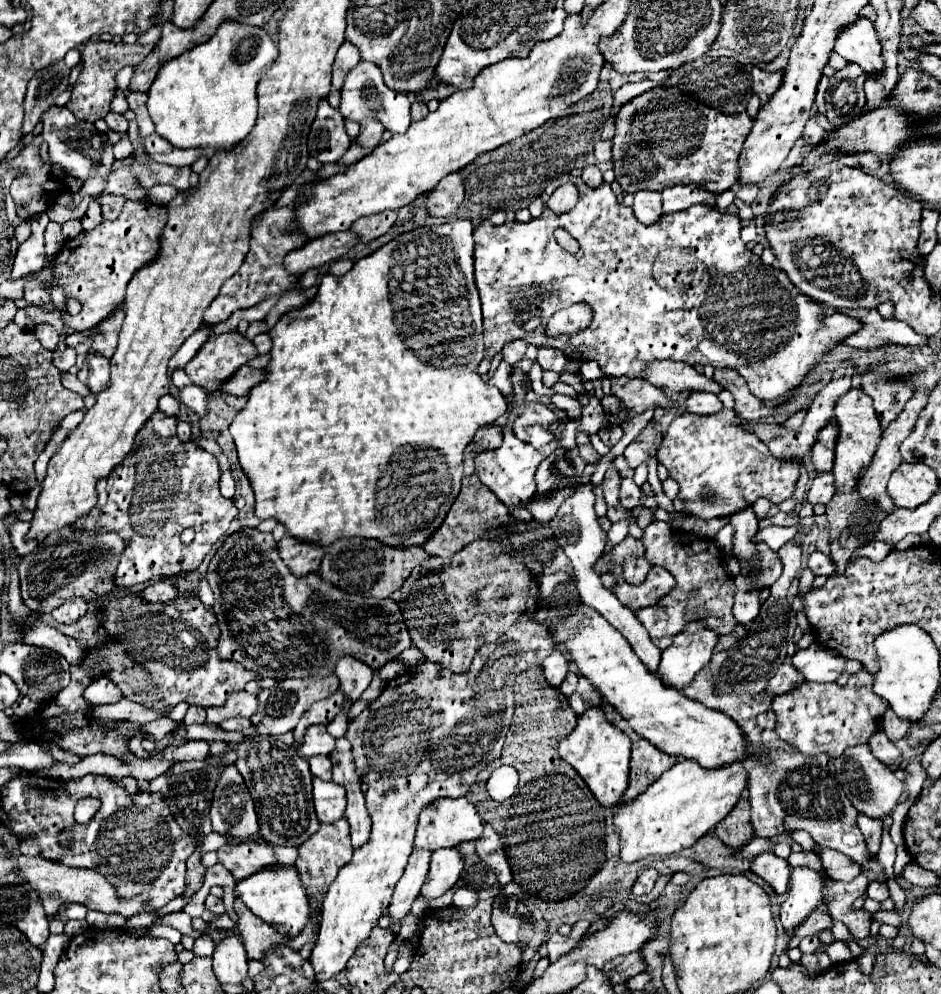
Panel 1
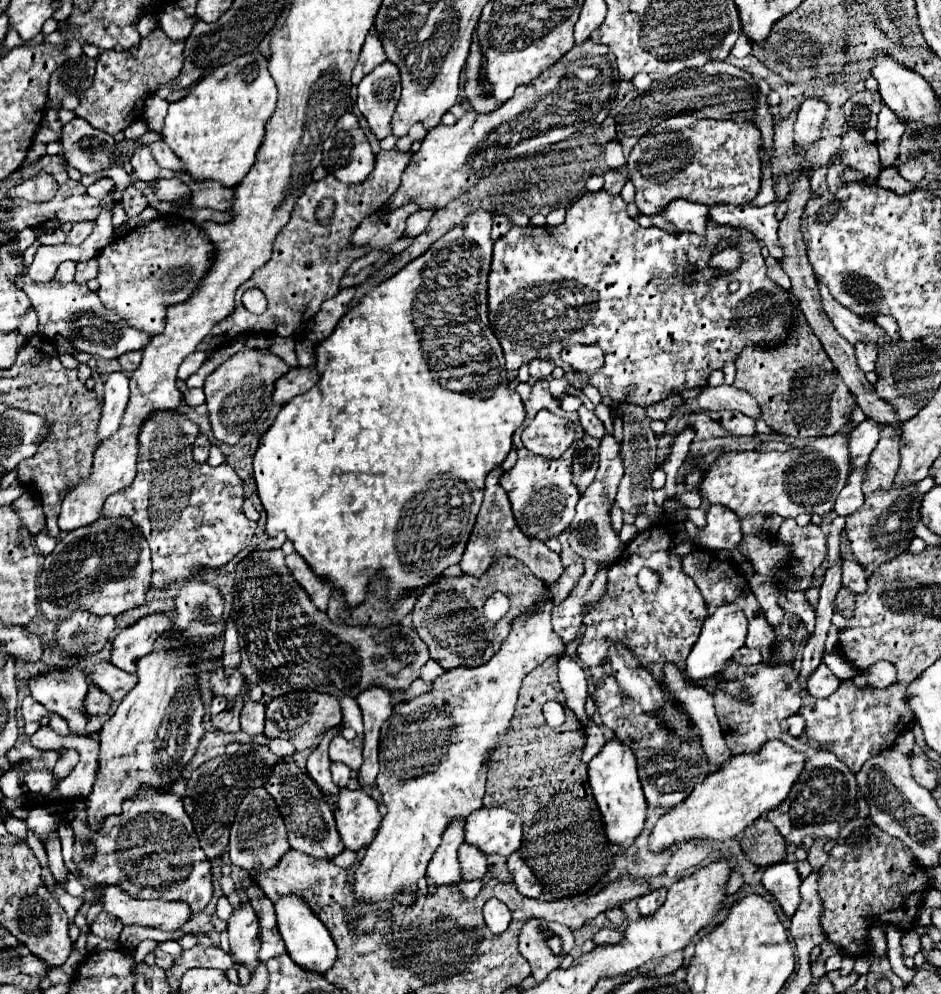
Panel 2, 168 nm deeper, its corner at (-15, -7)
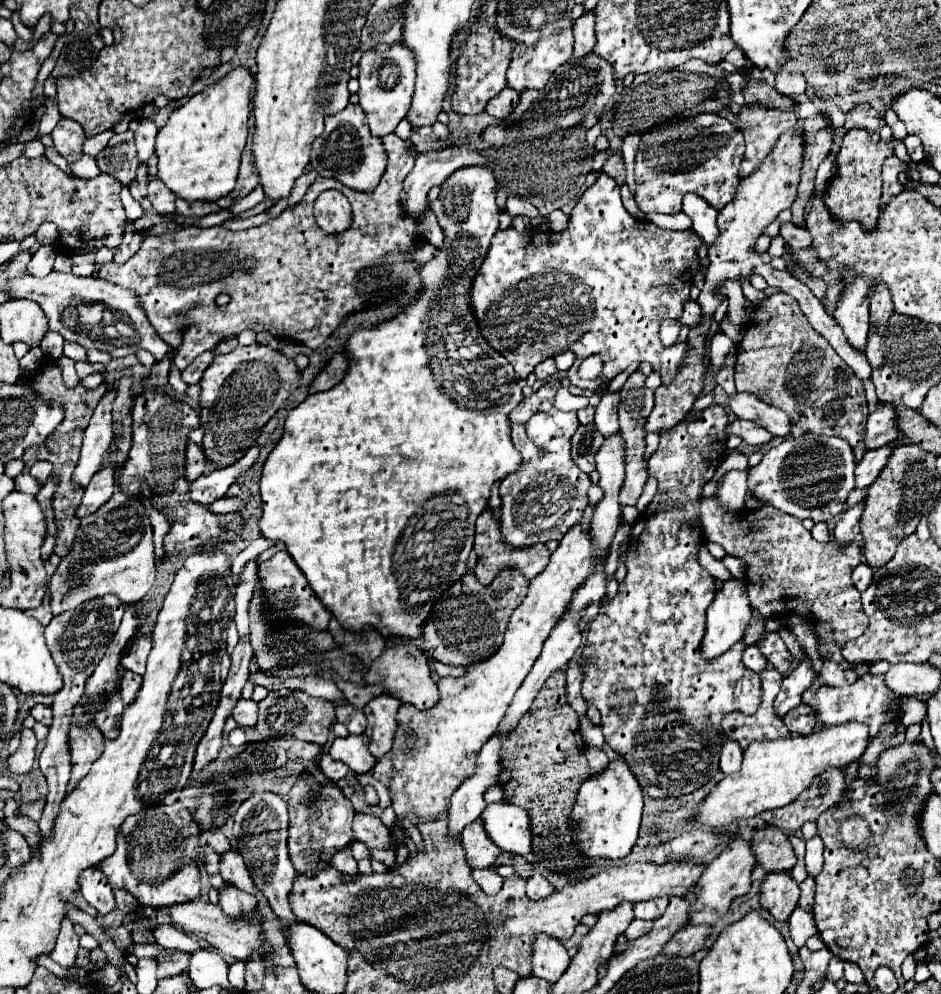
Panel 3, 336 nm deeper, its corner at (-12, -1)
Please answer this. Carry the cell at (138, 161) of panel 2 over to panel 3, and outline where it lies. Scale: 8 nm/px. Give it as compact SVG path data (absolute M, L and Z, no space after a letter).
M150 178L148 182L148 200L152 202L152 208L162 216L174 216L176 214L176 196L160 182L158 178Z

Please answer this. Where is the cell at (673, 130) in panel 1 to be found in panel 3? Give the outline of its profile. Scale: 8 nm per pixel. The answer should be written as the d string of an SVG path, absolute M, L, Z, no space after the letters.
M688 120L646 132L636 154L636 204L644 214L678 214L682 210L684 194L694 192L716 210L722 210L734 198L740 184L738 168L742 158L744 136L740 130L712 136L694 136L694 124Z

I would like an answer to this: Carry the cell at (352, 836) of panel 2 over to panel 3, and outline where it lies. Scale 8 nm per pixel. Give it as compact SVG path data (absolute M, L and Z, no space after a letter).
M356 814L352 828L354 828L356 840L364 842L370 848L372 858L380 860L386 868L394 868L396 842L390 834L390 828L384 826L380 818L368 816L368 814Z

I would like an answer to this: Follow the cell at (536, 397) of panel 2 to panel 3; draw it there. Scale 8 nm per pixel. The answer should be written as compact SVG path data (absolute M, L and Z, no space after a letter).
M552 378L542 386L538 392L534 392L530 398L524 398L516 412L510 414L510 438L514 442L514 448L522 454L524 462L518 472L510 474L500 484L500 498L502 498L502 542L508 550L534 546L534 544L546 544L550 540L564 538L564 534L582 518L582 512L588 504L588 488L590 488L590 476L578 470L578 466L570 458L570 438L562 438L562 454L548 452L544 448L538 448L524 430L524 424L530 420L530 416L538 412L546 412L550 416L562 416L570 418L572 414L560 414L554 408L554 396L560 388L560 380Z

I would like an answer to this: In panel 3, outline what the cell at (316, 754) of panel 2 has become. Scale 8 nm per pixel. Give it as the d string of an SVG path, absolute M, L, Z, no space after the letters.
M300 778L292 790L286 796L290 824L288 824L288 854L296 868L296 874L304 876L316 876L318 870L324 870L330 866L332 856L336 850L348 848L352 842L356 842L356 836L352 834L352 820L354 820L354 808L352 802L346 800L342 790L328 782L324 784L324 794L310 794L308 786Z

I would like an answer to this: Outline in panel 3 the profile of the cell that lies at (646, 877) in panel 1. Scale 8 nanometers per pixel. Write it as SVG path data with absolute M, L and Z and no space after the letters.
M666 896L664 898L656 898L656 900L648 900L648 902L638 902L634 906L634 914L640 920L658 920L664 914L666 906L668 906L668 898Z

